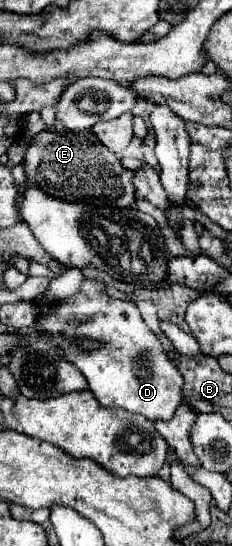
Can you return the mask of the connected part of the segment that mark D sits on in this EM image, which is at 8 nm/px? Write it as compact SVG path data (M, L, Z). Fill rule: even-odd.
M85 279L83 289L75 297L63 299L61 307L55 305L47 313L43 313L35 325L39 331L51 335L57 341L57 345L65 349L67 359L85 375L85 379L89 383L89 391L93 391L93 395L97 397L97 401L101 405L119 407L119 409L125 409L129 413L145 415L149 421L169 421L173 417L175 409L183 403L183 375L167 359L159 339L141 319L139 309L129 301L107 297L103 293L103 287L105 285L101 281ZM73 337L89 337L89 339L101 341L103 345L95 351L81 351L81 349L73 347L73 343L71 343Z

